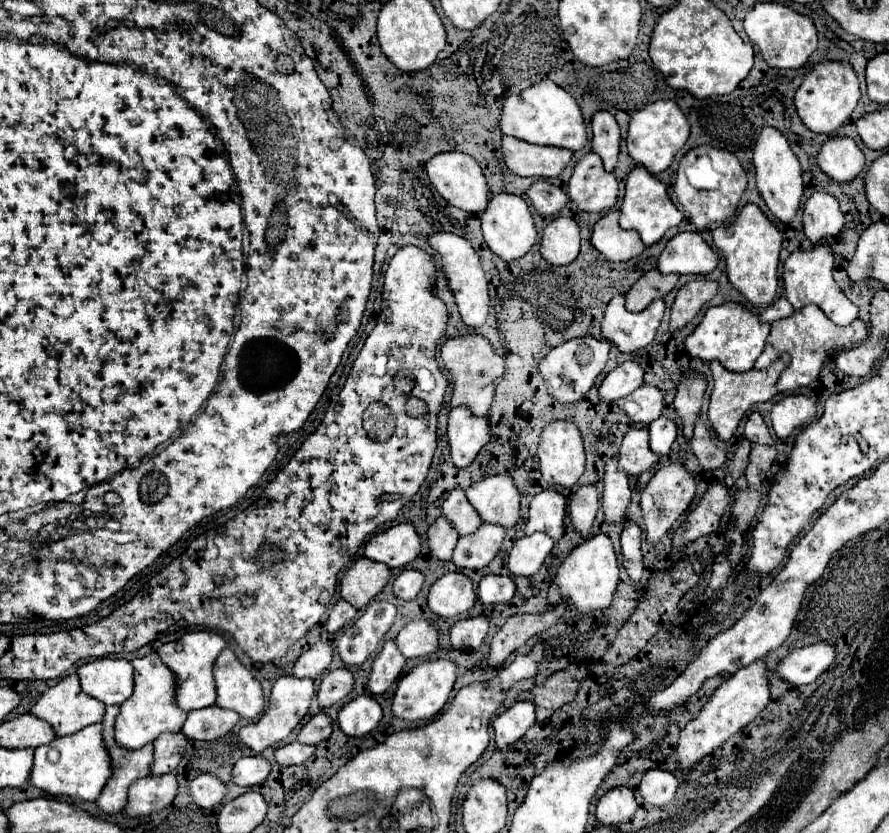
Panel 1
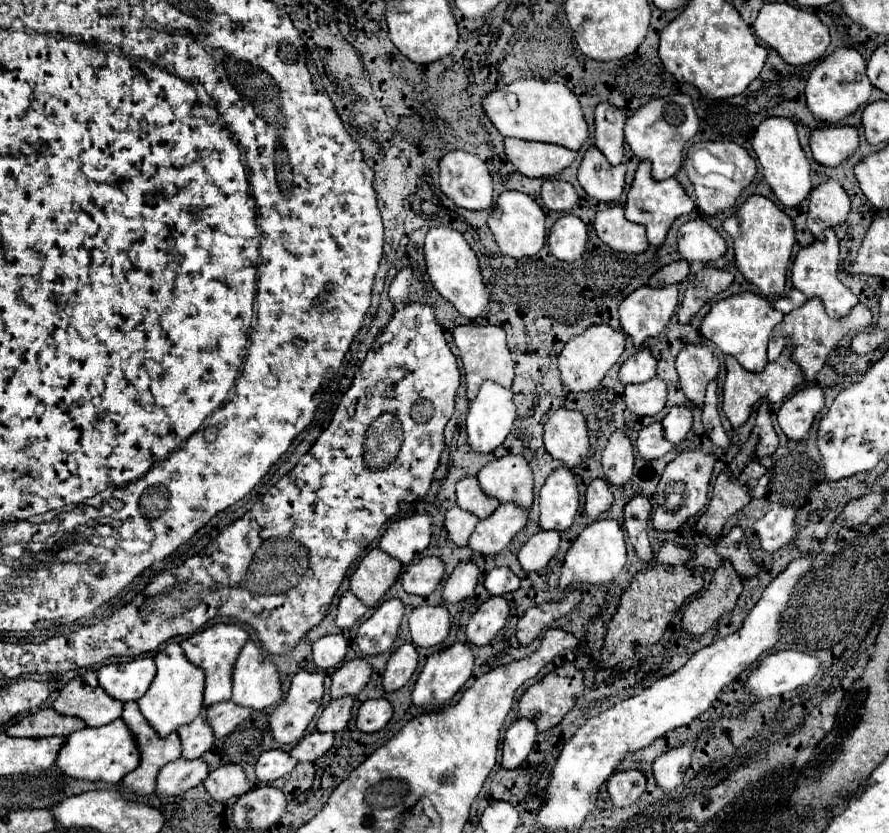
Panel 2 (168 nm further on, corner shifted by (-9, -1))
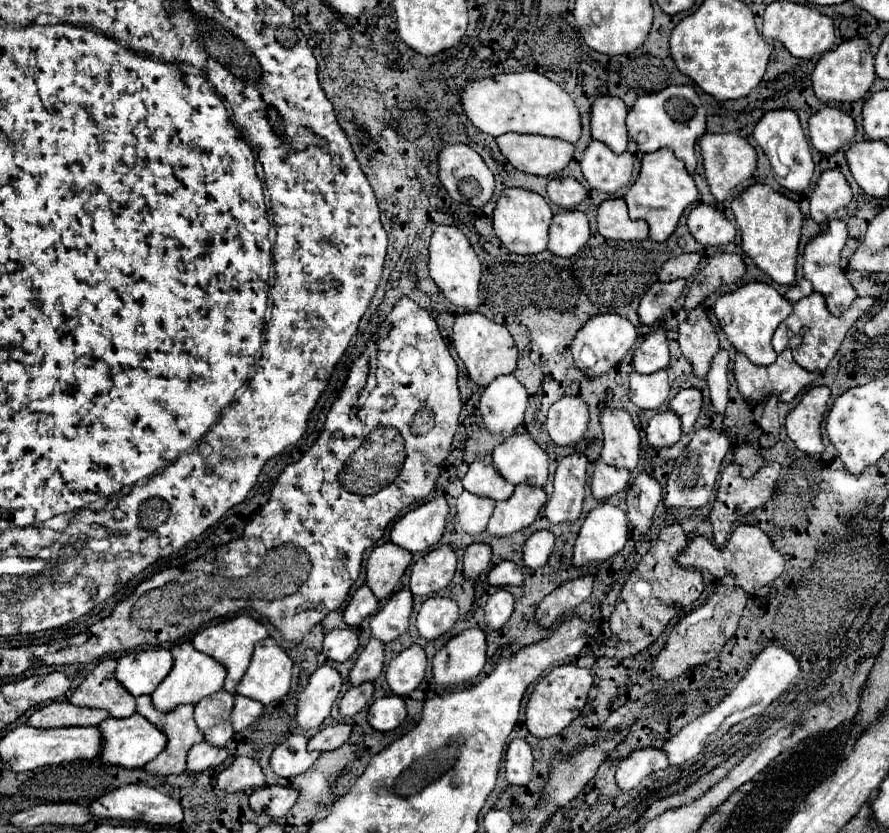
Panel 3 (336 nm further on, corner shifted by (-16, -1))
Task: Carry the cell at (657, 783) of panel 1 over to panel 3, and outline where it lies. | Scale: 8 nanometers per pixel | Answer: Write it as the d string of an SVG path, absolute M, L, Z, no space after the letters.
M768 645L764 647L752 661L750 667L746 667L744 675L740 677L740 681L734 685L734 689L714 707L710 707L706 713L702 713L698 719L690 721L688 725L684 725L672 739L668 739L664 743L664 751L668 753L670 765L680 765L688 759L692 759L694 755L698 755L708 743L712 743L714 739L720 739L732 725L754 717L758 713L762 713L780 693L784 693L790 683L794 683L794 679L800 673L800 665L794 659L792 653L784 651L782 647L776 645Z

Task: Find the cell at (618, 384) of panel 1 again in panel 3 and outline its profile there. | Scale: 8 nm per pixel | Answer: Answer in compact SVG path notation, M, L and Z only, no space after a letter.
M660 325L650 335L646 335L642 345L634 351L632 365L638 373L648 375L664 369L668 361L670 361L670 349L666 343L666 329Z

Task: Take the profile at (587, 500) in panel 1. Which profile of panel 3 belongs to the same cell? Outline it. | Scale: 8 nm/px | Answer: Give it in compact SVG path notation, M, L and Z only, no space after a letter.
M602 459L596 461L594 473L592 473L592 495L596 501L606 501L610 495L616 495L628 487L628 471L620 471L616 467L608 467Z

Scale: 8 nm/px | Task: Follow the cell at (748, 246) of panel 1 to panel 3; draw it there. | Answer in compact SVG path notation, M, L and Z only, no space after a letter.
M754 183L744 189L734 201L732 211L742 231L742 249L752 261L768 273L776 283L790 285L796 277L796 257L802 229L802 213L794 199L774 191L770 185Z

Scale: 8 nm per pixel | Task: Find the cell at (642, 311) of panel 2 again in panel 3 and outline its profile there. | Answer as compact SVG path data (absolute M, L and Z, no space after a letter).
M676 279L670 283L660 283L660 281L654 283L640 301L640 307L638 307L640 321L644 325L660 323L664 313L670 309L670 305L674 305L674 301L680 297L684 285L686 285L684 279Z

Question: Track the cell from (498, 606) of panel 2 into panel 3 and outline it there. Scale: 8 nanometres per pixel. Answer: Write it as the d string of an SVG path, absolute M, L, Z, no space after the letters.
M500 589L486 603L486 623L490 629L502 629L514 611L514 597Z

